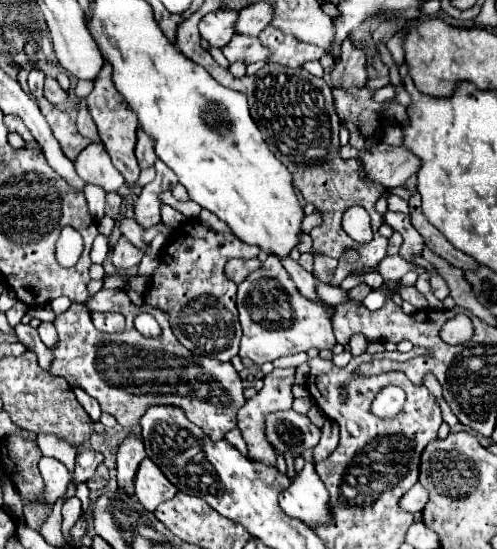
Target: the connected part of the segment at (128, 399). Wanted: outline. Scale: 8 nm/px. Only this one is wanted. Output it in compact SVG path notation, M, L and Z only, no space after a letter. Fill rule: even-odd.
M101 290L87 304L71 304L69 310L55 318L55 328L59 332L59 344L53 348L55 360L49 372L53 376L63 376L69 386L77 386L93 396L101 410L115 416L123 428L137 426L149 406L181 408L211 440L221 440L225 432L235 428L237 410L245 402L243 380L231 362L223 364L187 352L171 332L167 312L147 304L139 308L121 290ZM93 310L123 314L127 320L125 330L121 334L97 330L91 322ZM141 310L149 312L161 324L161 334L157 338L145 338L135 330L133 318Z

